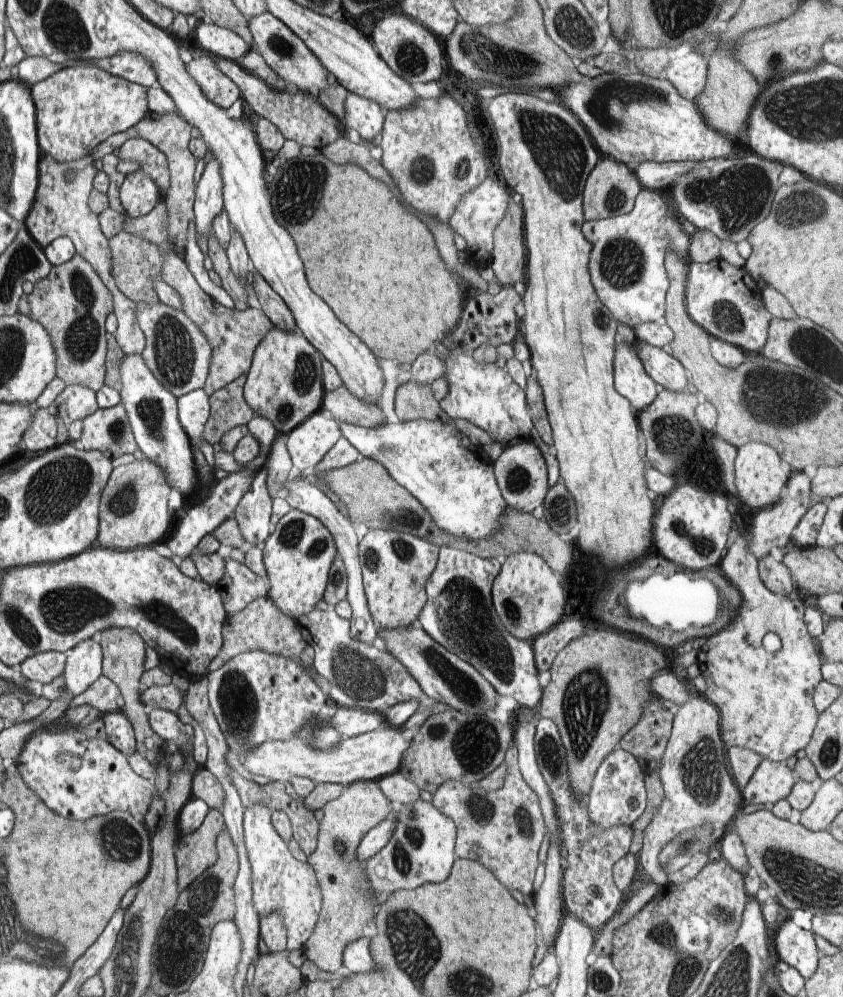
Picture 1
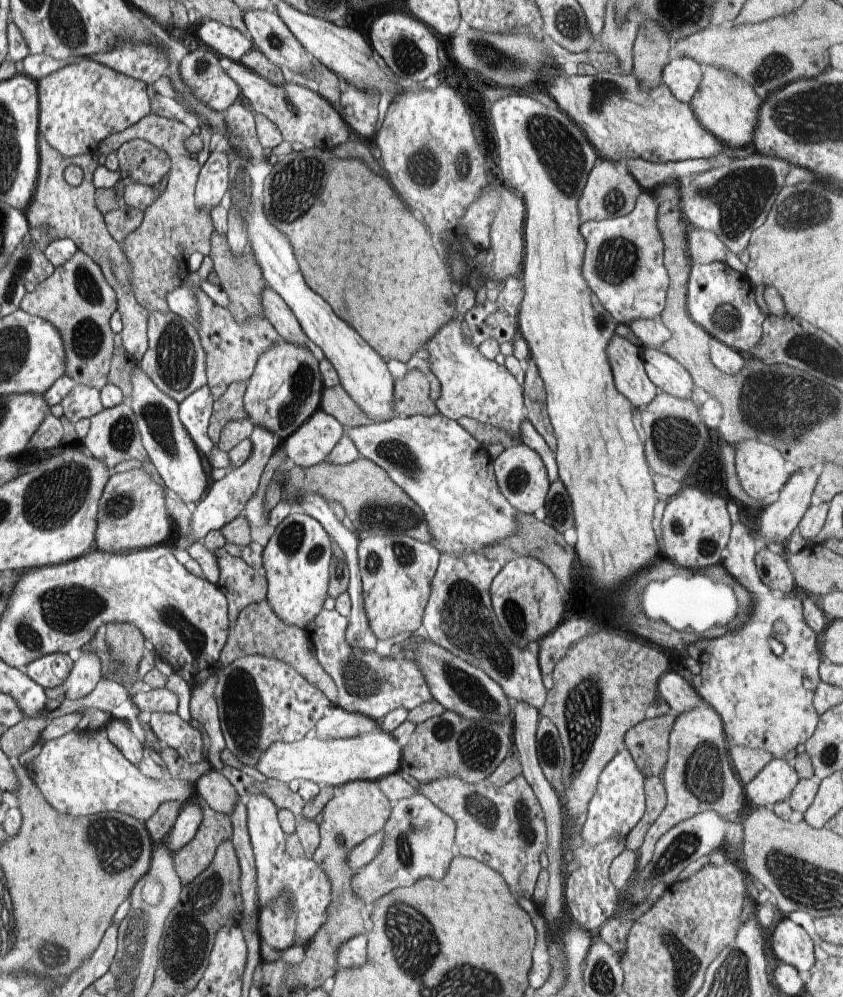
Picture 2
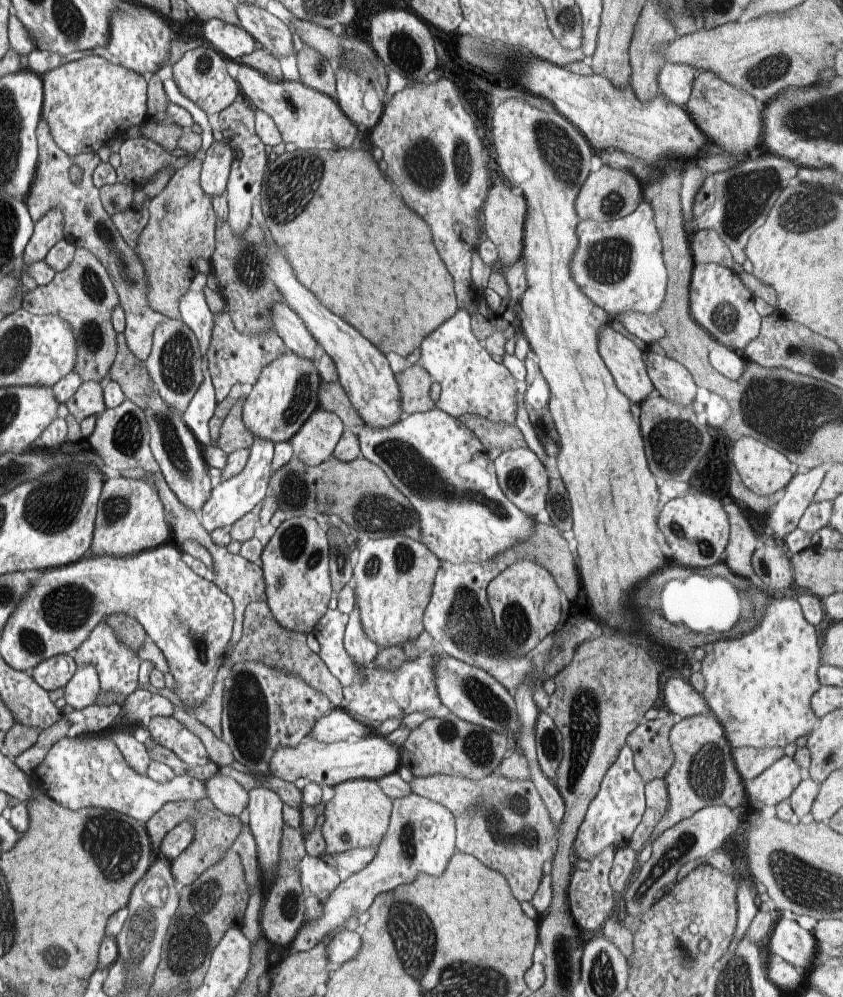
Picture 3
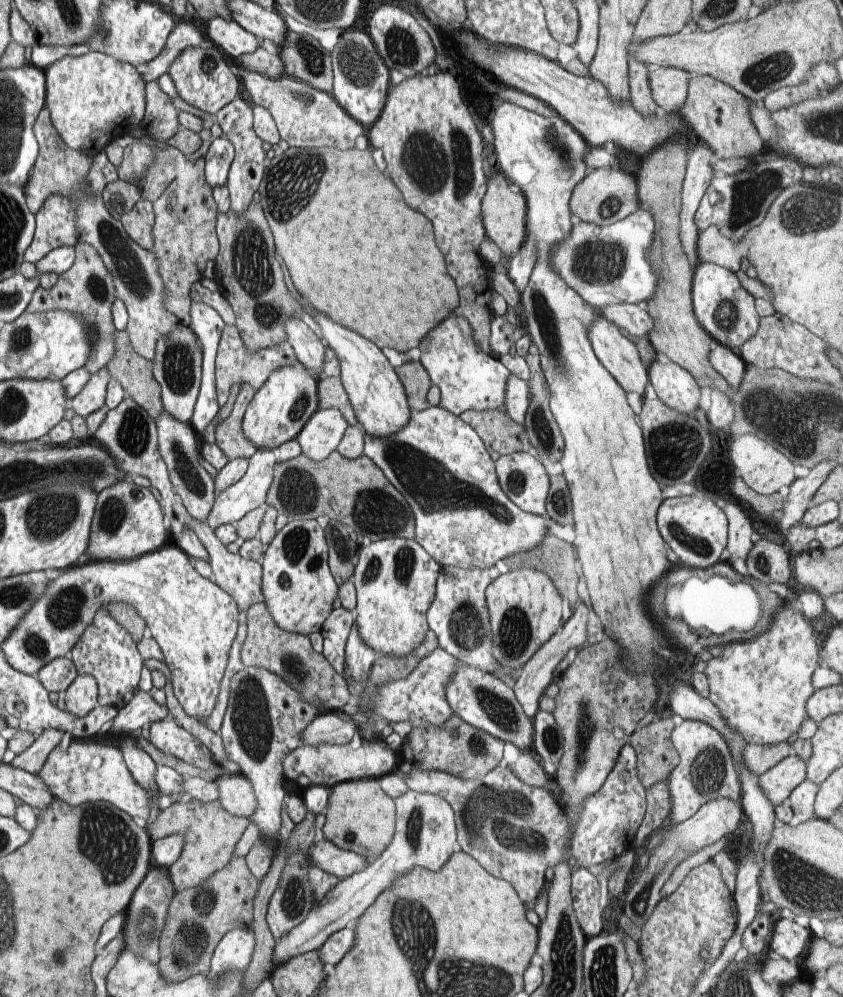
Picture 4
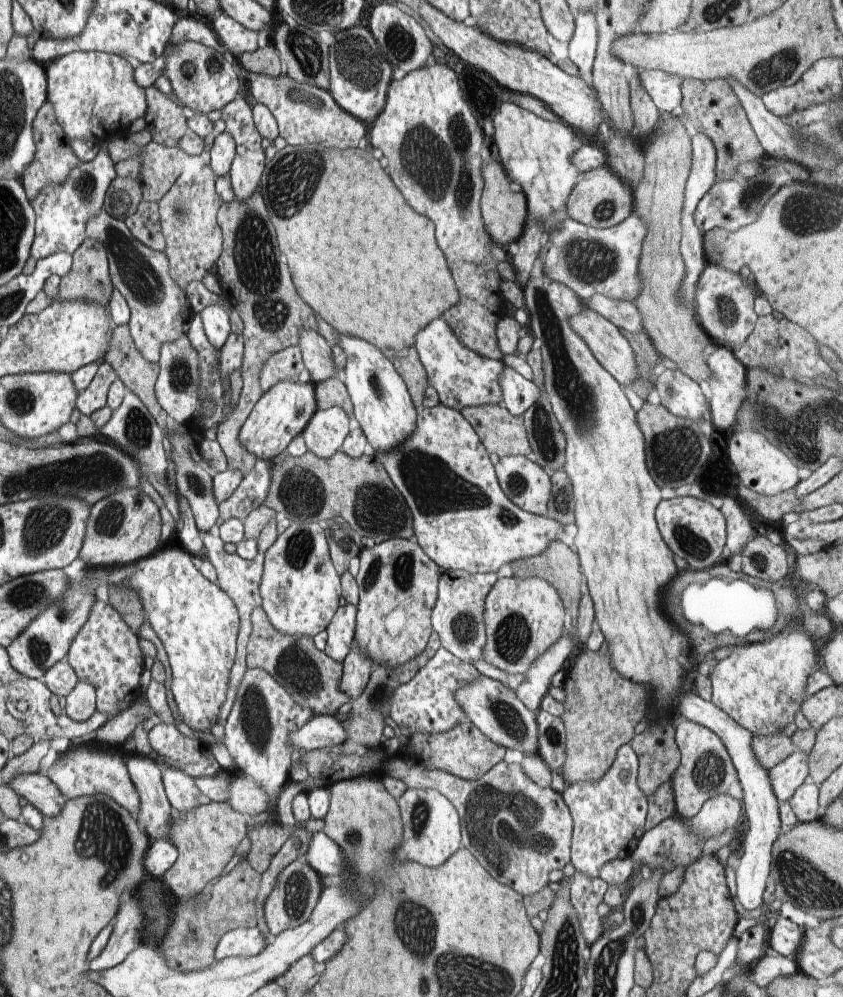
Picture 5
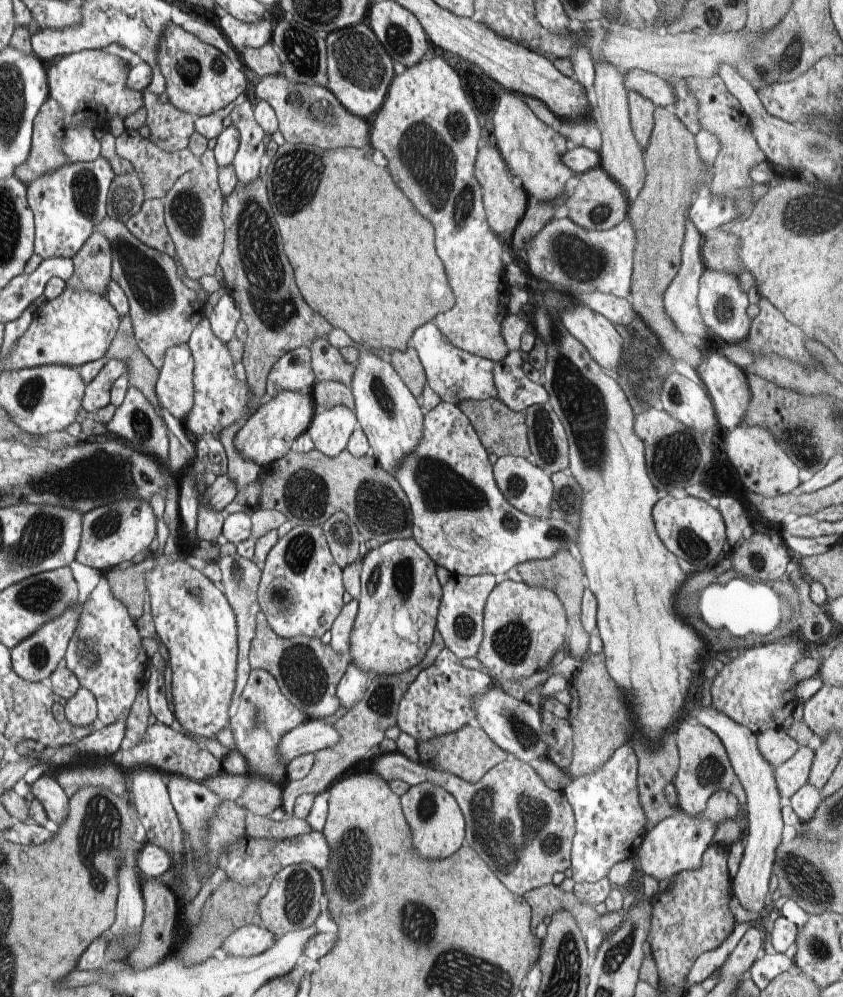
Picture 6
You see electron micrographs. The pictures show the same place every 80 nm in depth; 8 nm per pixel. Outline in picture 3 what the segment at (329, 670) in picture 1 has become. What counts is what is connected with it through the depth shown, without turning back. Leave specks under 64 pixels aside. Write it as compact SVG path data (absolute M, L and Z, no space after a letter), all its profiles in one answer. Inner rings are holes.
M328 609L318 621L313 633L320 644L319 655L326 663L328 670L343 686L344 700L342 709L348 708L358 718L376 726L385 720L402 719L412 712L428 712L429 718L436 717L436 712L442 708L435 683L435 662L440 654L434 650L414 661L406 661L399 670L383 671L374 664L359 667L352 662L343 645L345 630L349 623L349 615L338 609Z

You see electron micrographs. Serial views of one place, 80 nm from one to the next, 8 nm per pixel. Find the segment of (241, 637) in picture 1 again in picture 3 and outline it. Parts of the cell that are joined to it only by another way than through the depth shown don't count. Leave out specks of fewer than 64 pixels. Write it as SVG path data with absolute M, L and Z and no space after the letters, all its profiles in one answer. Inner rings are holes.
M254 601L248 604L245 610L245 619L243 620L243 635L240 642L233 648L232 651L228 650L227 655L236 663L258 661L274 668L282 669L291 675L298 675L304 682L307 682L314 690L324 693L331 706L334 709L340 709L343 706L344 693L342 683L333 676L328 670L326 663L320 658L320 655L313 652L306 643L306 634L297 633L296 631L289 631L284 628L274 618L267 601Z

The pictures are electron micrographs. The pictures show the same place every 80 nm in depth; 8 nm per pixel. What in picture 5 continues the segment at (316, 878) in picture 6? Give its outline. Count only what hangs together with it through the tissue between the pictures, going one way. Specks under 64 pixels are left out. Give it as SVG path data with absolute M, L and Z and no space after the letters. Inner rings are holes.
M303 858L292 861L279 872L274 888L263 904L263 915L269 932L276 936L286 929L304 924L318 904L323 889L321 876Z

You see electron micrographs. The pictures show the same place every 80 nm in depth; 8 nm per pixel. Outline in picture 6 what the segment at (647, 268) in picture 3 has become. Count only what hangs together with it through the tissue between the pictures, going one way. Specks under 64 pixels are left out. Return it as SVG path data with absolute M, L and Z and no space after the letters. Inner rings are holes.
M552 217L537 235L530 238L522 256L530 272L540 280L570 295L600 291L628 298L633 273L635 232L628 218L605 231L586 230L570 218Z

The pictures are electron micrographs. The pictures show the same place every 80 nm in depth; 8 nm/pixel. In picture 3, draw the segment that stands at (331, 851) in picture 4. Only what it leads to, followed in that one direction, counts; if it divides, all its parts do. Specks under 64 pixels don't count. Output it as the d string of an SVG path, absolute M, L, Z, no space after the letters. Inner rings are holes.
M358 847L332 854L324 850L320 858L344 879L368 866L374 860L375 854L376 847Z

